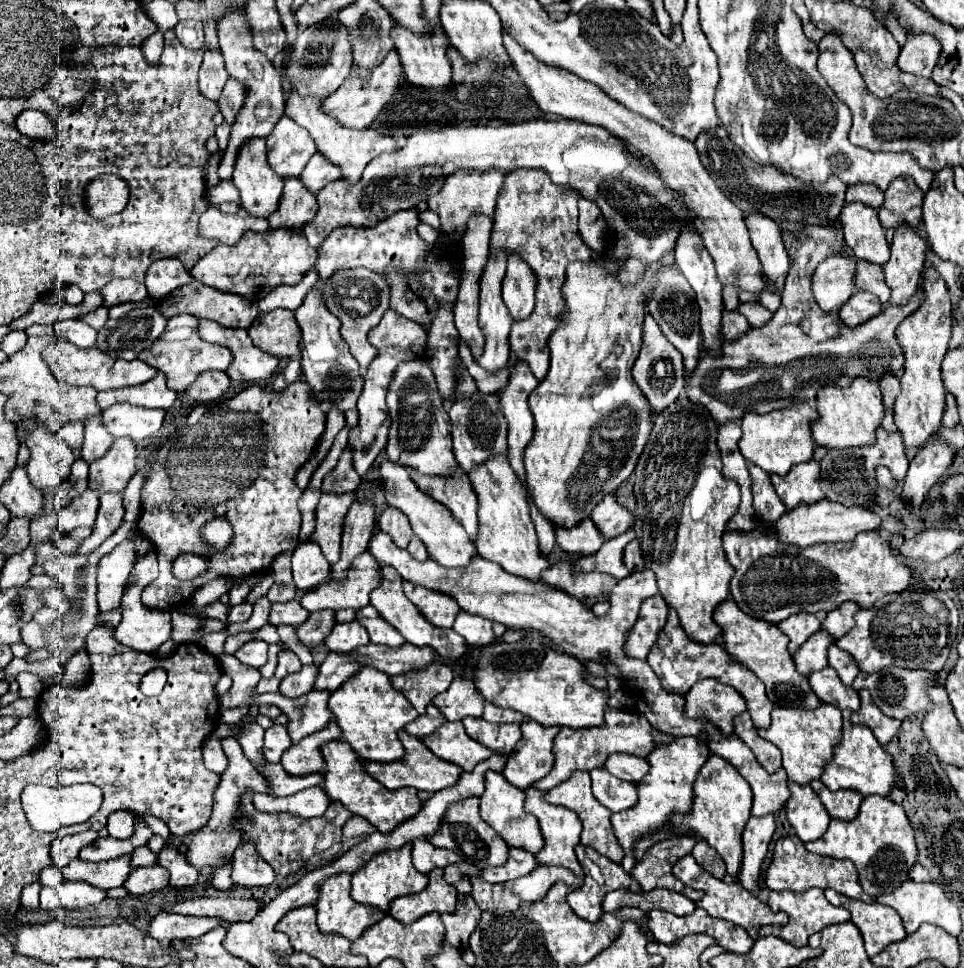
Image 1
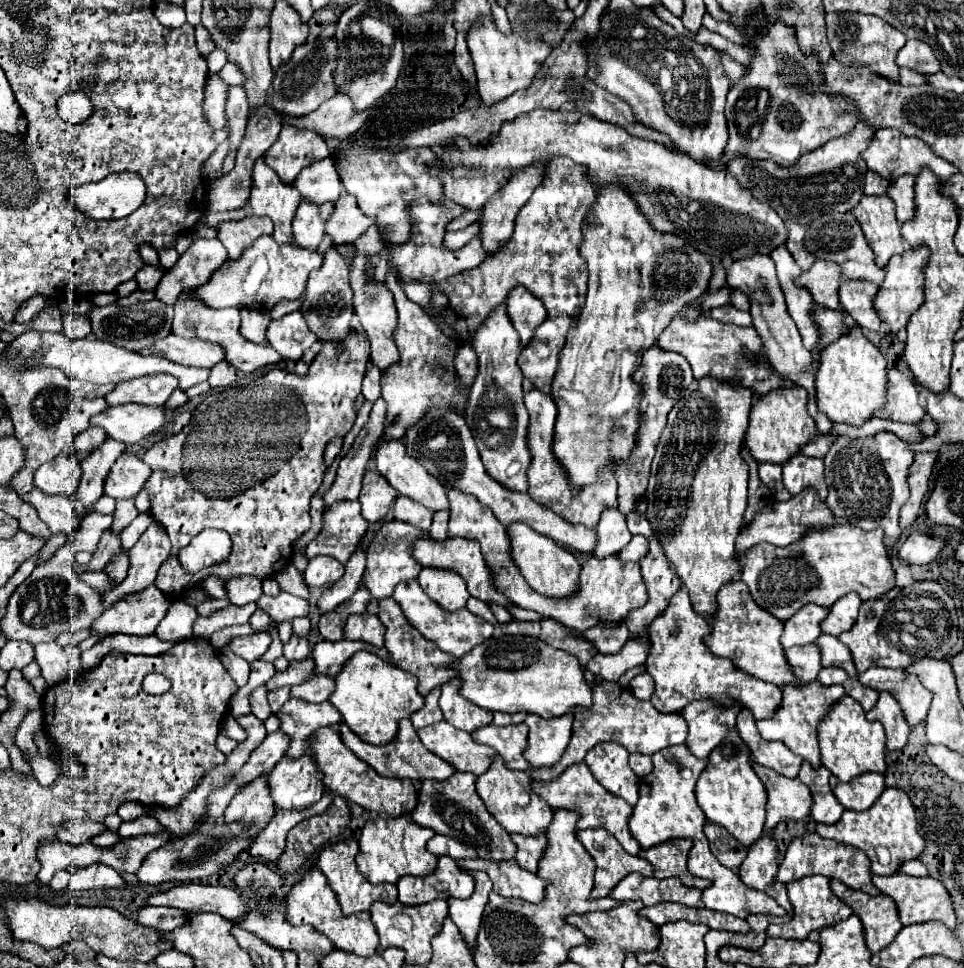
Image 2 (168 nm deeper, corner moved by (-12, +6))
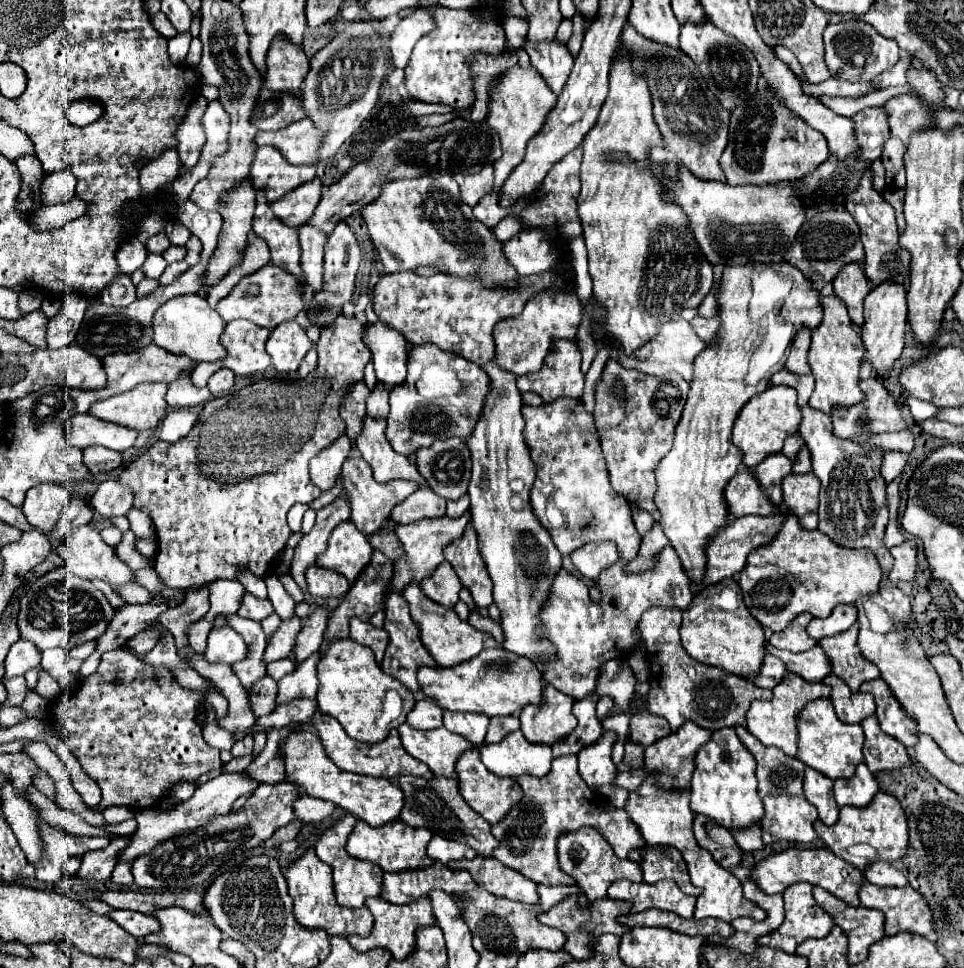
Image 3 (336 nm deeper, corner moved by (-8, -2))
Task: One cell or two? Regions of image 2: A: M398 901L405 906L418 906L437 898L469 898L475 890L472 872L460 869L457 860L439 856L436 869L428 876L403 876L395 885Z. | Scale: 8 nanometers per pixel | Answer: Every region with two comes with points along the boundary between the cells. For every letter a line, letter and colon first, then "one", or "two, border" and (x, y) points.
A: one

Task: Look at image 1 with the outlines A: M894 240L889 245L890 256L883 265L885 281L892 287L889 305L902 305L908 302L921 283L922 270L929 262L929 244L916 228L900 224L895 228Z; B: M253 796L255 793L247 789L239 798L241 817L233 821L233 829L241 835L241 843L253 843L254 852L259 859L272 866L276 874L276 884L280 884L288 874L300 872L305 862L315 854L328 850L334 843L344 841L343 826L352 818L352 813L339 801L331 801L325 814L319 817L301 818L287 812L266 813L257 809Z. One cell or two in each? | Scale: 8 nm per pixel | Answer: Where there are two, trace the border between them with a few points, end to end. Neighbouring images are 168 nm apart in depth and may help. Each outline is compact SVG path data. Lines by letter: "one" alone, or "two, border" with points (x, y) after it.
A: one
B: one

